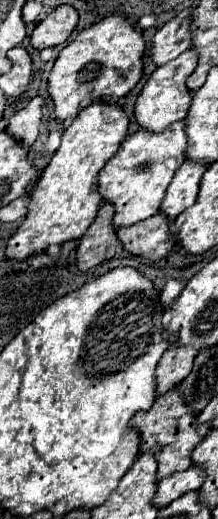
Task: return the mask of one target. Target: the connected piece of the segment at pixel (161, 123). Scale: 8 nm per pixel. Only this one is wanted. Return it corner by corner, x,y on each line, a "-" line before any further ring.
189,48
185,50
183,54
179,54
175,60
159,66
151,78
147,80
147,84
143,86
139,98
137,98
137,104
135,104
135,118
137,122
151,130
151,132
161,132
165,130
169,124
173,122
179,122
187,116
189,112
189,106
191,106
191,98
193,98
193,92
187,88
187,78
189,74
197,68
197,48

